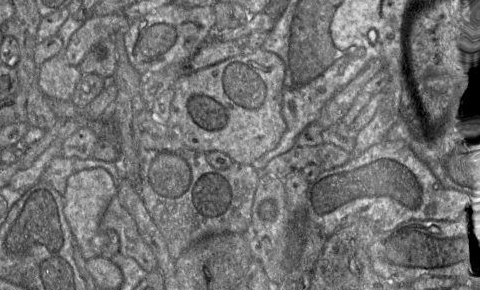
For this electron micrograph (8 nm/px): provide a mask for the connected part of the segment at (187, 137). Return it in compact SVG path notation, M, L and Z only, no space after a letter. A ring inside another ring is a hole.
M260 47L251 51L245 51L242 54L229 57L216 64L210 65L206 68L197 70L190 74L178 77L173 83L174 98L171 103L170 117L167 122L172 130L172 134L179 137L179 139L189 148L208 153L210 151L220 151L229 155L234 162L252 165L257 159L261 158L265 153L274 149L284 132L286 131L286 122L282 116L282 102L284 80L286 75L286 64L282 57L272 51Z

